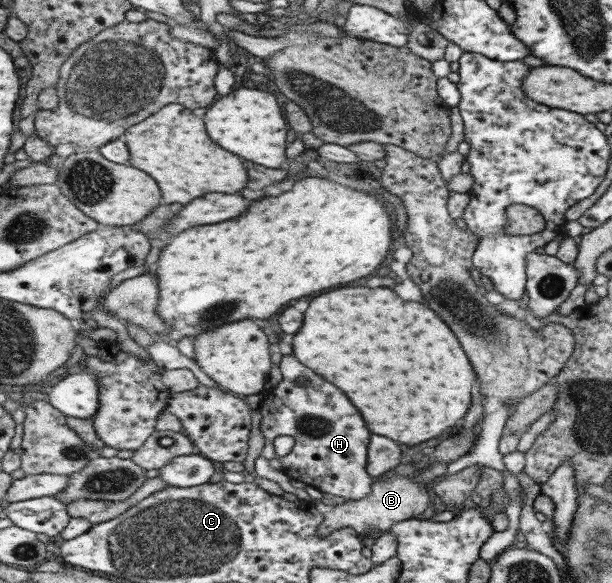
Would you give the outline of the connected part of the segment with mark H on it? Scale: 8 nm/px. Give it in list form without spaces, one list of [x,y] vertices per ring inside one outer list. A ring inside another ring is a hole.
[[[282,356],[279,362],[281,381],[271,388],[259,404],[261,414],[259,431],[264,445],[260,455],[267,460],[275,458],[272,443],[275,436],[291,436],[294,444],[280,458],[281,472],[288,479],[315,487],[319,492],[359,500],[369,494],[373,478],[366,472],[366,450],[369,432],[359,412],[349,404],[347,396],[335,386],[323,382],[309,368],[301,366],[293,356]],[[303,378],[305,382],[299,382]]]

